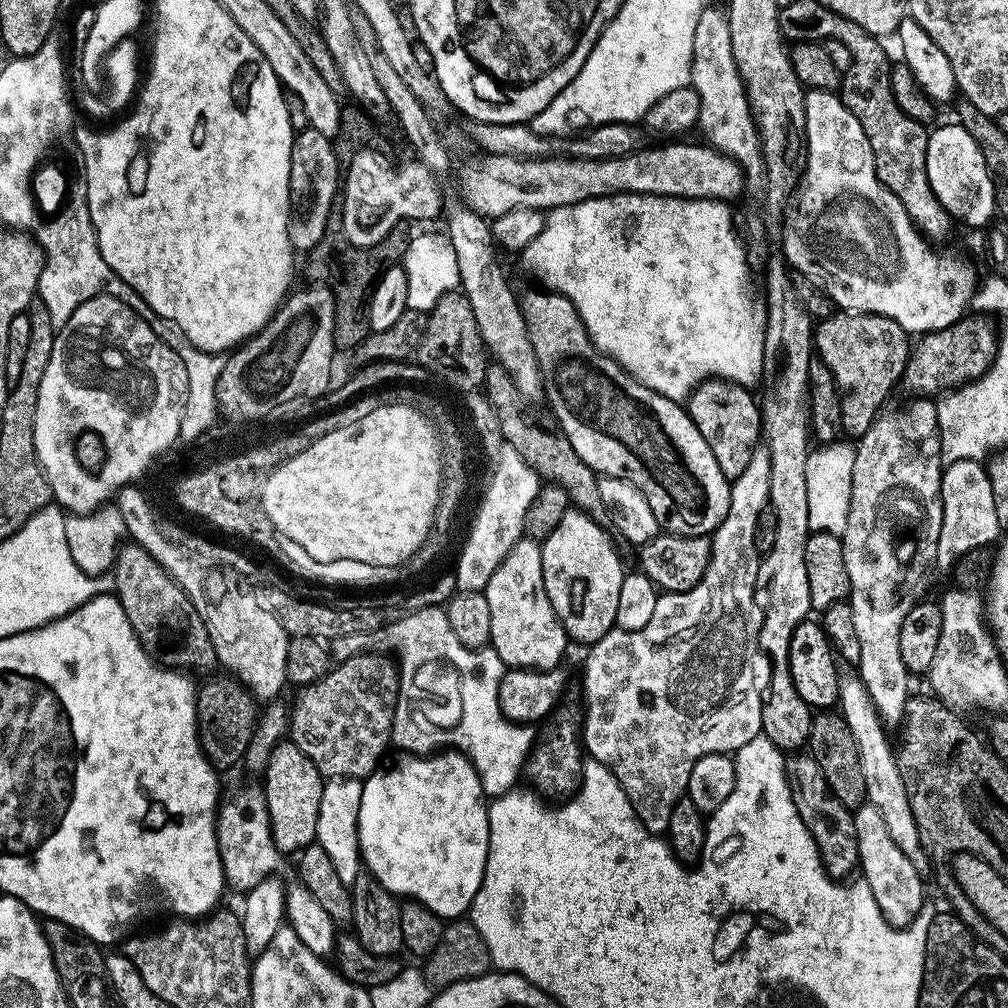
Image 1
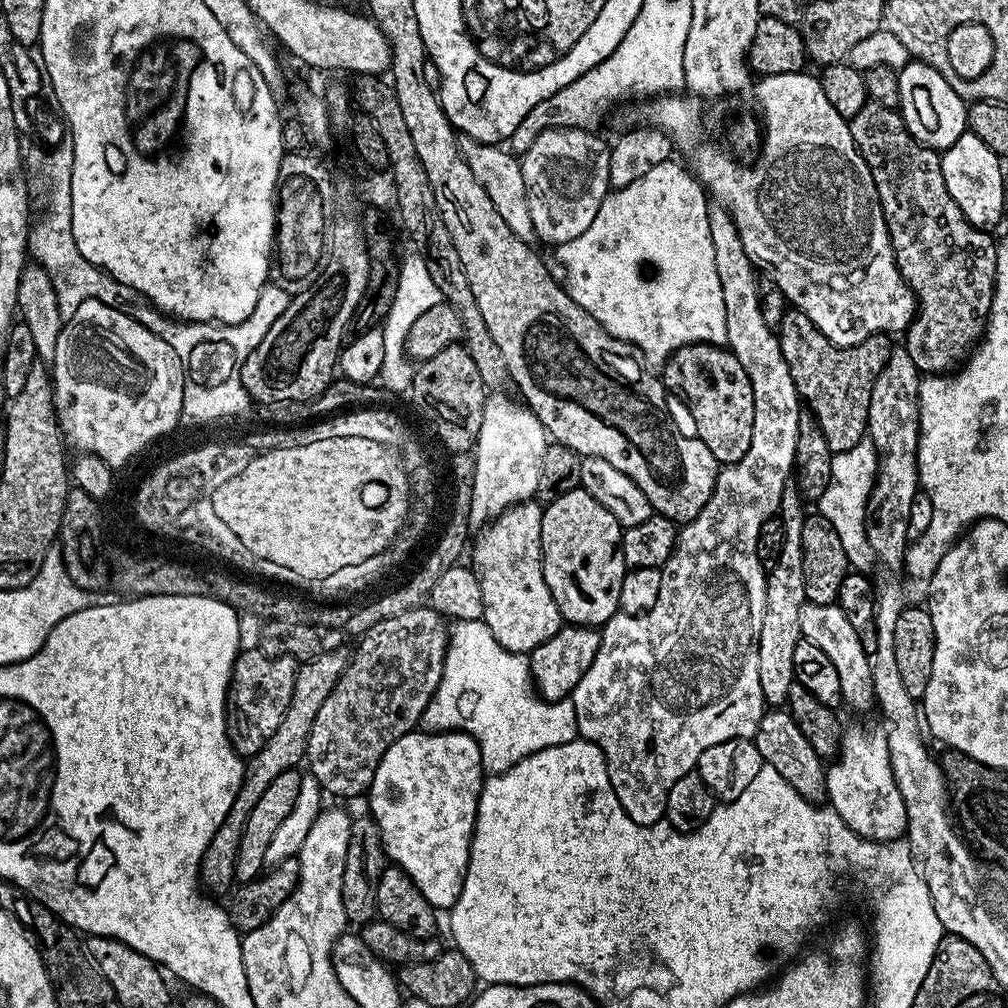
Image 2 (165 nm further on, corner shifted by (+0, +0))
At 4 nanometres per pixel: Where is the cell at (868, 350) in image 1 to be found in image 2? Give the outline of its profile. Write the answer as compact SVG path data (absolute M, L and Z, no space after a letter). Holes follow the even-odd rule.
M788 310L778 329L782 358L790 366L790 378L794 378L796 392L806 408L812 412L818 426L835 454L858 446L868 431L867 411L870 407L870 394L880 371L886 366L894 344L884 334L868 336L860 345L840 348L828 341L806 318L806 314Z

